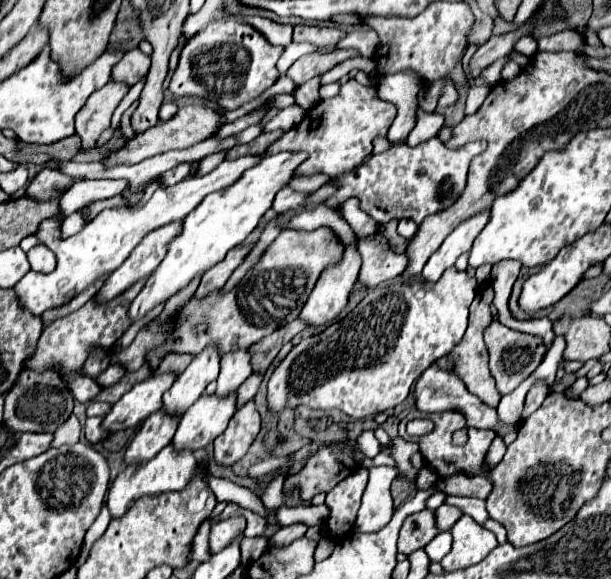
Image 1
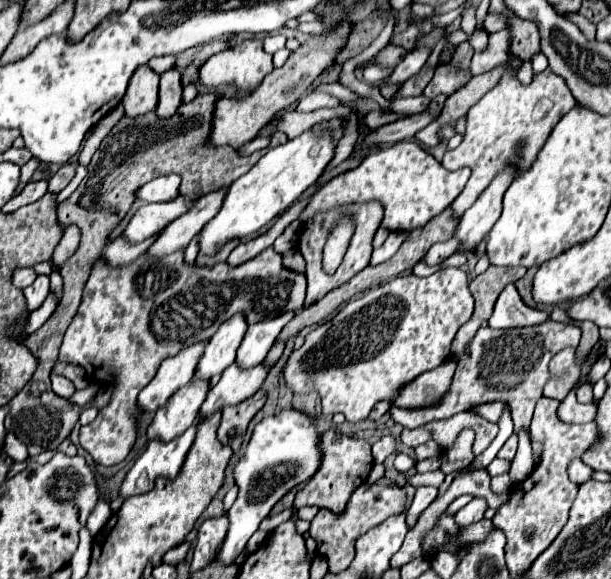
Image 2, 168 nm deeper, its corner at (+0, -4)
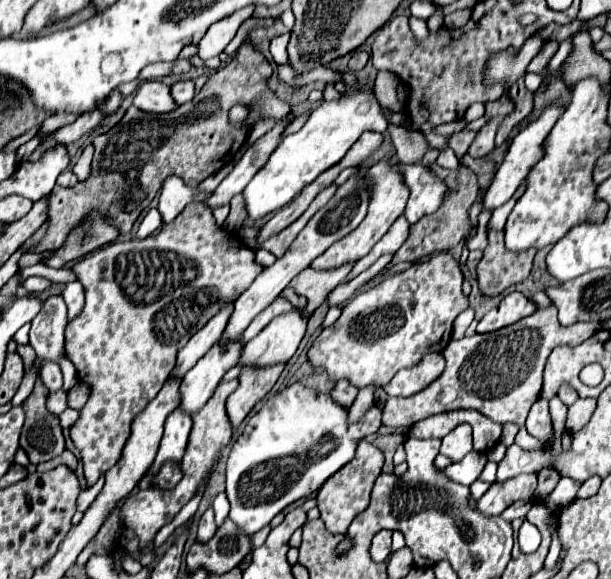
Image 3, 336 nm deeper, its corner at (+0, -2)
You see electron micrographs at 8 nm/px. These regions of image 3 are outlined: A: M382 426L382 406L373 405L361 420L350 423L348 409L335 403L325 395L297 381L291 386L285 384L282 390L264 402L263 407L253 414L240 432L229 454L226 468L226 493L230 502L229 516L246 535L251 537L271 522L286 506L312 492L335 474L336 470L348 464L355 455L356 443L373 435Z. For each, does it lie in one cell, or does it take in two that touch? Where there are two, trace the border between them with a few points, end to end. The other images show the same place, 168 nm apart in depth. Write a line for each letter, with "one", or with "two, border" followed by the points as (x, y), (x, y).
A: one

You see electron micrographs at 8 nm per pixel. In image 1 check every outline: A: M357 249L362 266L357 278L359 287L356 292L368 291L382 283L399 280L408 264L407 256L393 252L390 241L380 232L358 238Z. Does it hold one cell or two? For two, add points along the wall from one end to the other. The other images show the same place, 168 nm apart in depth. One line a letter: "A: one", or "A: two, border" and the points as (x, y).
A: one

